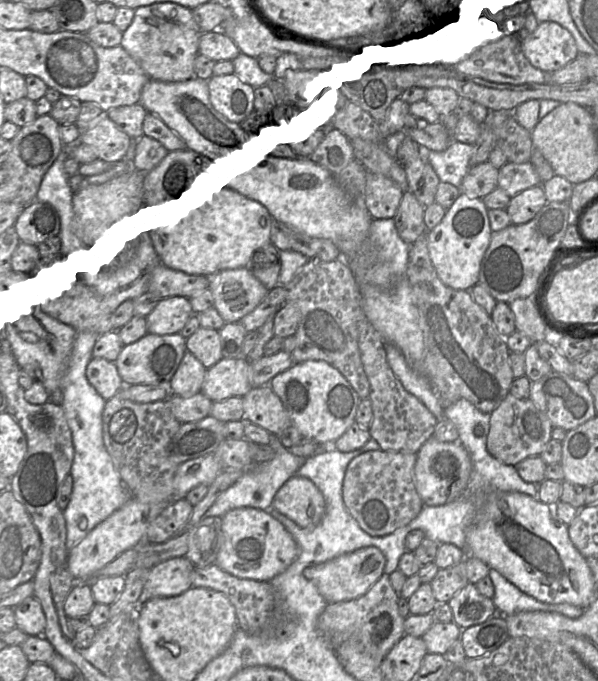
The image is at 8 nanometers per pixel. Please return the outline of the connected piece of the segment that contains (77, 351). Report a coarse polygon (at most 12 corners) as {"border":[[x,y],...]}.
{"border":[[76,333],[61,380],[76,547],[131,499],[103,442],[106,400],[86,367],[101,334]]}

